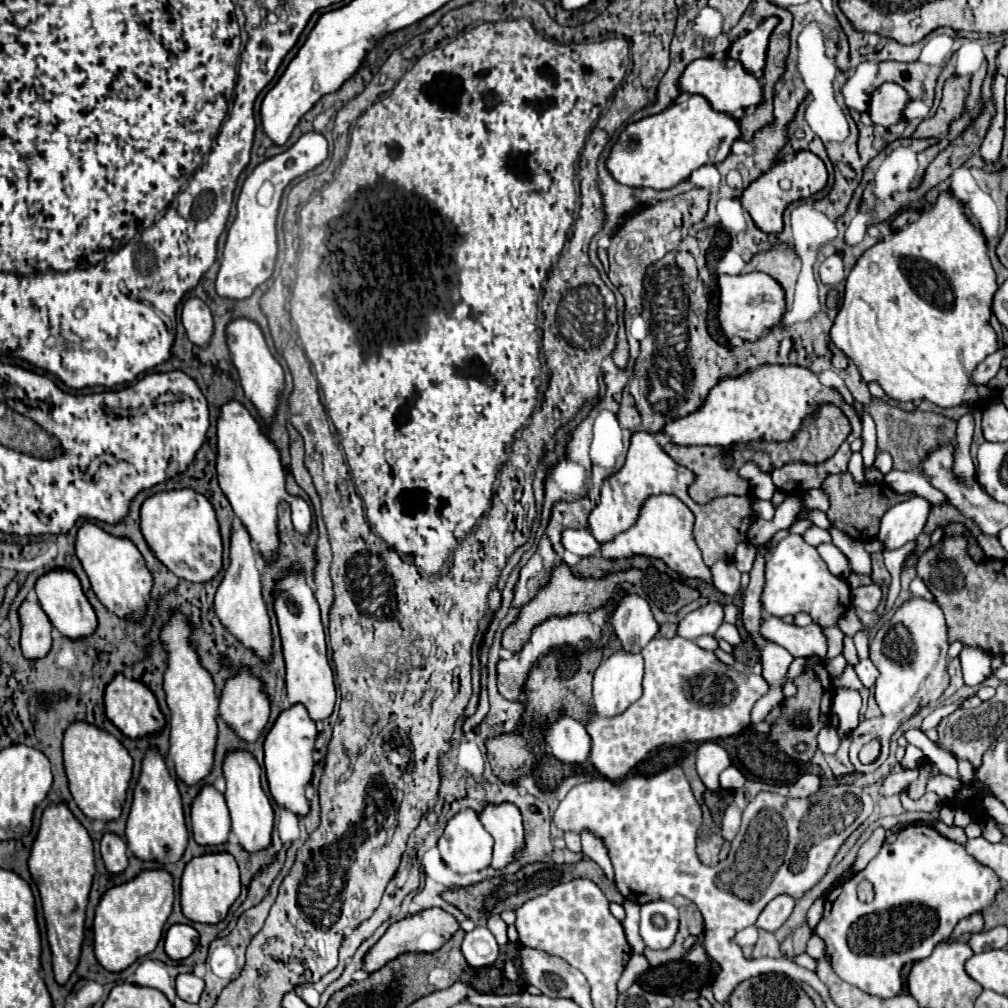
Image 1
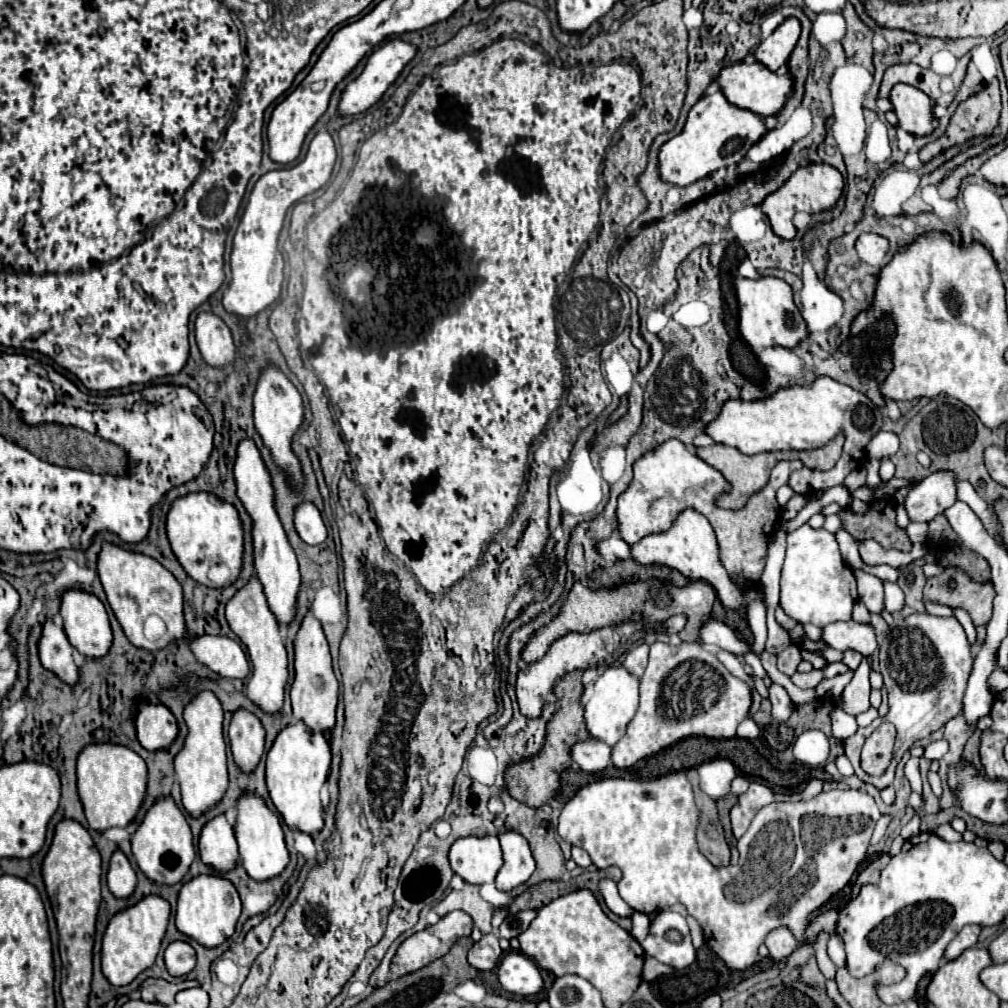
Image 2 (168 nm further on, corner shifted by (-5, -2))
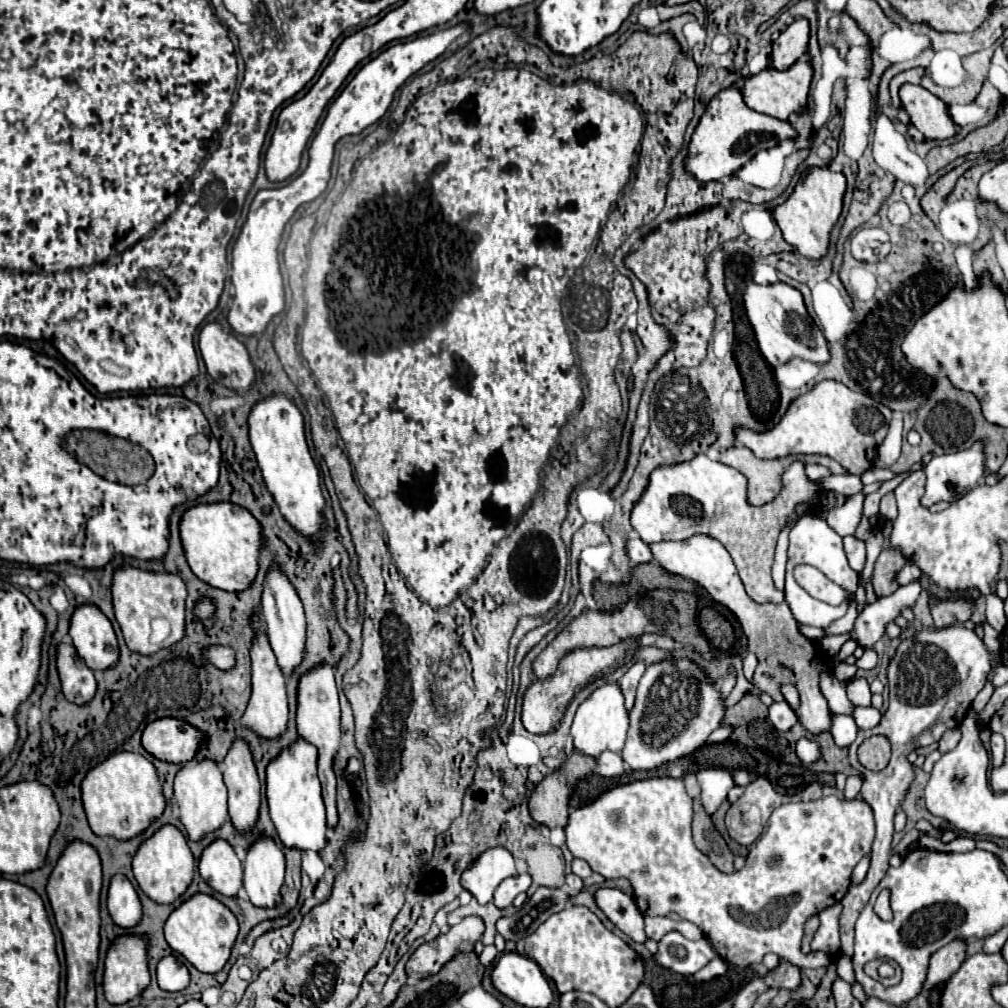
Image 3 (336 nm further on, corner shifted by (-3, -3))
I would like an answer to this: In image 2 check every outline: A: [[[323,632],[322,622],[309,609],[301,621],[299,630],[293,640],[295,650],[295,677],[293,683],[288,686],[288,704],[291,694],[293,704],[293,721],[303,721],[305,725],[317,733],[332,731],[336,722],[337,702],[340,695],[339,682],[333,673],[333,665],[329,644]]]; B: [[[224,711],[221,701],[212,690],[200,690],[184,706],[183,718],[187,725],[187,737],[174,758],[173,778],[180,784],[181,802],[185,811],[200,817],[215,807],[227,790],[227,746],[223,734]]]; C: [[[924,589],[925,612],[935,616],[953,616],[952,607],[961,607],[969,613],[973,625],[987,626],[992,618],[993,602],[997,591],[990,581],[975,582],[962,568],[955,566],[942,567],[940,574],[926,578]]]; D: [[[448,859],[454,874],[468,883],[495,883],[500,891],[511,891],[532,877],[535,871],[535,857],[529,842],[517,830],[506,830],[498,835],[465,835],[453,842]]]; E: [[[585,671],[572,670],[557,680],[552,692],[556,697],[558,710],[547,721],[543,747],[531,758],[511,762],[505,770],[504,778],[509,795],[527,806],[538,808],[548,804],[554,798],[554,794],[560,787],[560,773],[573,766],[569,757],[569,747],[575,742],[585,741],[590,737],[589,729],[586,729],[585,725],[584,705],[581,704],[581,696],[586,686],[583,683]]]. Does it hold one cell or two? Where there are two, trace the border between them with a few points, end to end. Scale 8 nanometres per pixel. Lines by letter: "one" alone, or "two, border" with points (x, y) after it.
A: one
B: one
C: two, border (924, 597), (930, 601), (951, 607)
D: two, border (498, 835), (502, 863), (494, 881)
E: one

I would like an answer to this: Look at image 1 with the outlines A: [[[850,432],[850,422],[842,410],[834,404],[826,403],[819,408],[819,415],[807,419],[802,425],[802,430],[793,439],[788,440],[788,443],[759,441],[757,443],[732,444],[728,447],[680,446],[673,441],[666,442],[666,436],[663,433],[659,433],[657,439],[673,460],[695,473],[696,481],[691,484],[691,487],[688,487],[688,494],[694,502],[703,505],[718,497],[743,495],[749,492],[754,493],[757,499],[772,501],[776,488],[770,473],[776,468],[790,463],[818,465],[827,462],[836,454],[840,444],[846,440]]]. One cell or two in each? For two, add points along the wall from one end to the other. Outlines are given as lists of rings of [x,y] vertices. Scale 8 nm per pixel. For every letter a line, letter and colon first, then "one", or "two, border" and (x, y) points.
A: two, border (769, 473), (761, 471), (754, 463), (746, 462), (738, 474), (747, 481), (750, 491)

